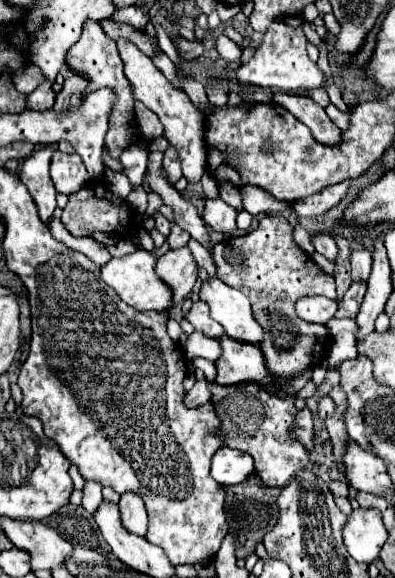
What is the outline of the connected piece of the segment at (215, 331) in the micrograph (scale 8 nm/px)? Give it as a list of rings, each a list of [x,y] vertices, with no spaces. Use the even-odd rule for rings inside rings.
[[[196,301],[196,303],[192,305],[192,309],[188,311],[186,319],[194,325],[194,329],[196,329],[196,331],[204,333],[206,337],[218,339],[218,337],[222,337],[222,335],[224,335],[222,325],[220,325],[220,323],[216,323],[214,319],[210,319],[208,307],[206,307],[206,303],[202,303],[202,301]]]

